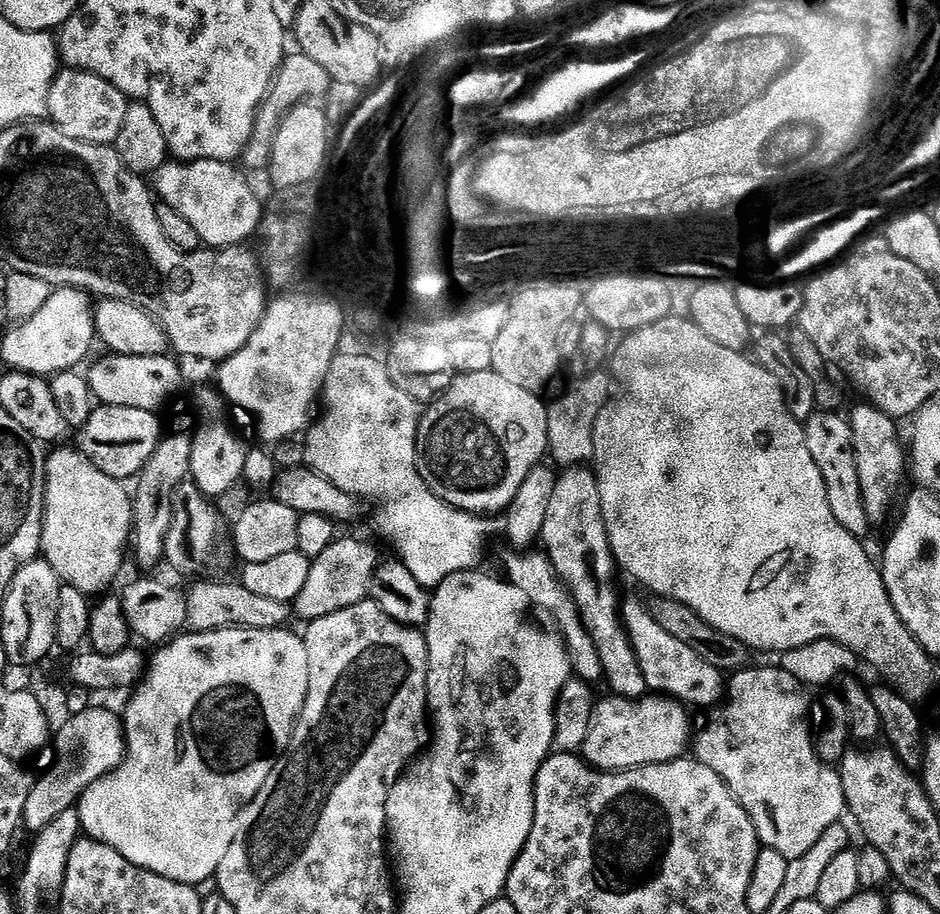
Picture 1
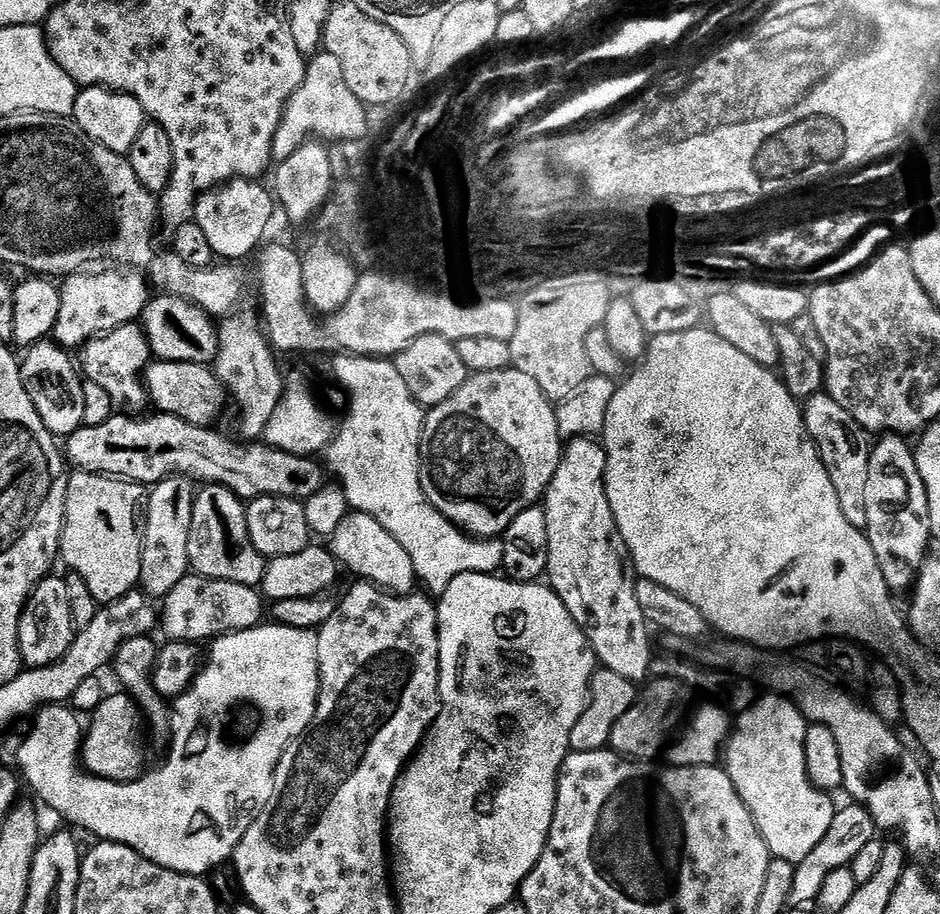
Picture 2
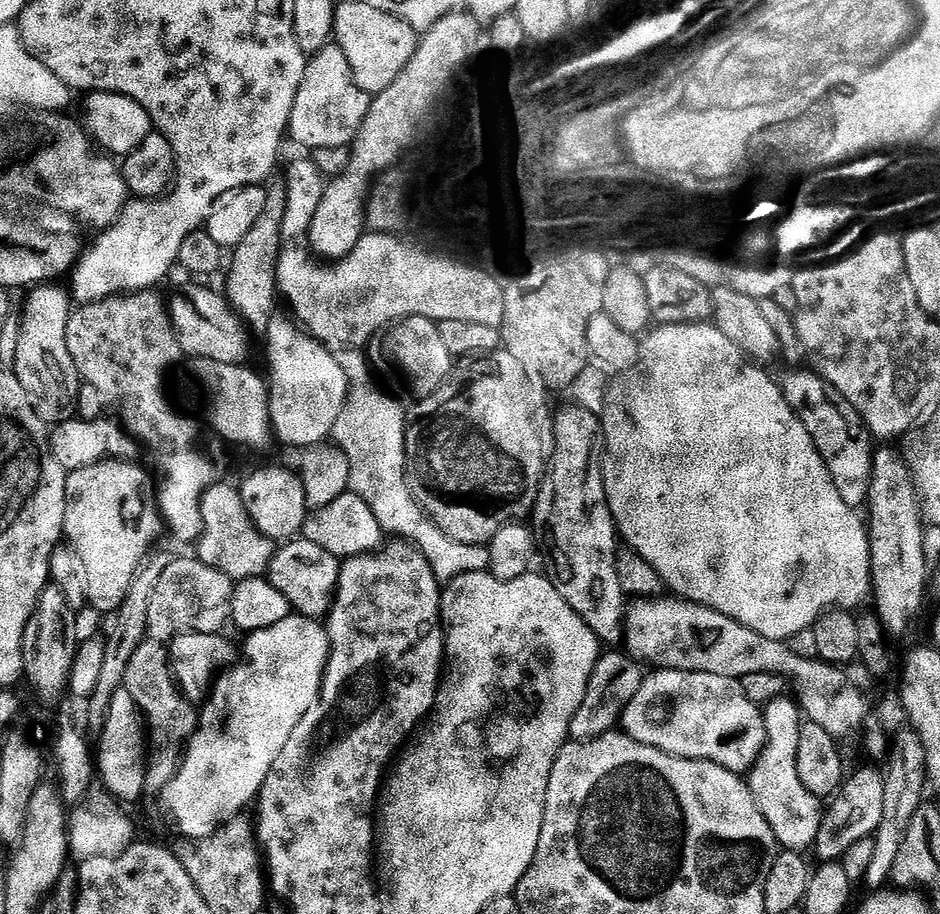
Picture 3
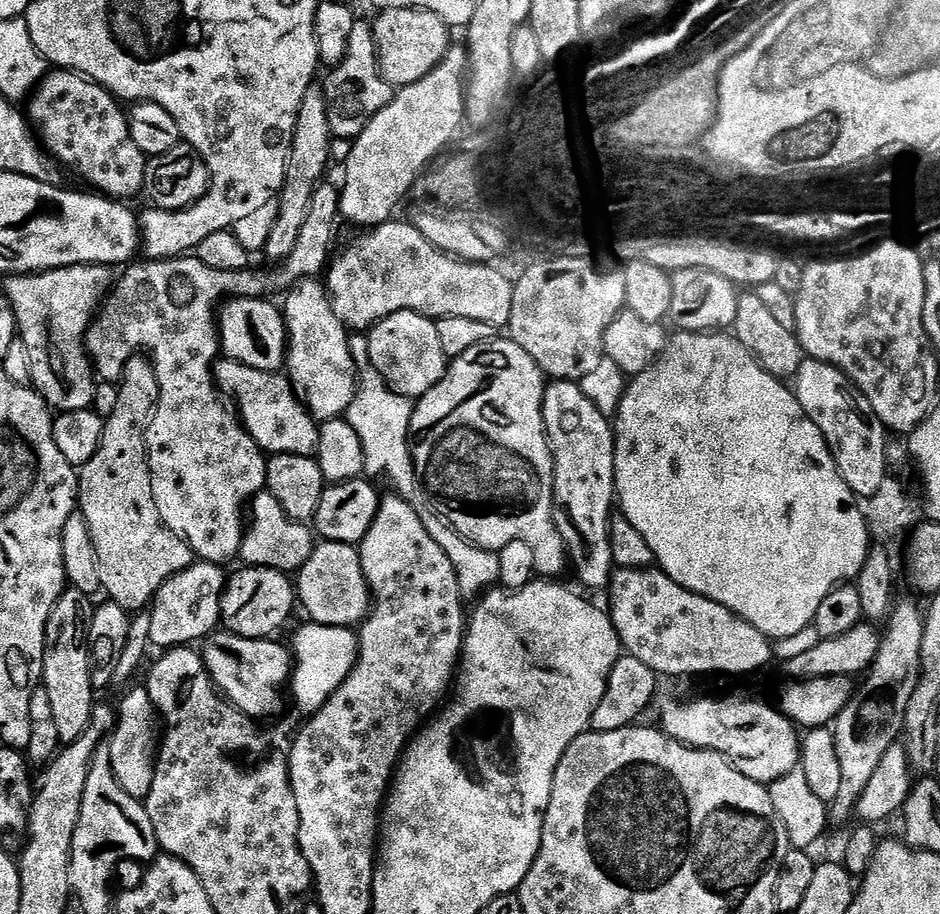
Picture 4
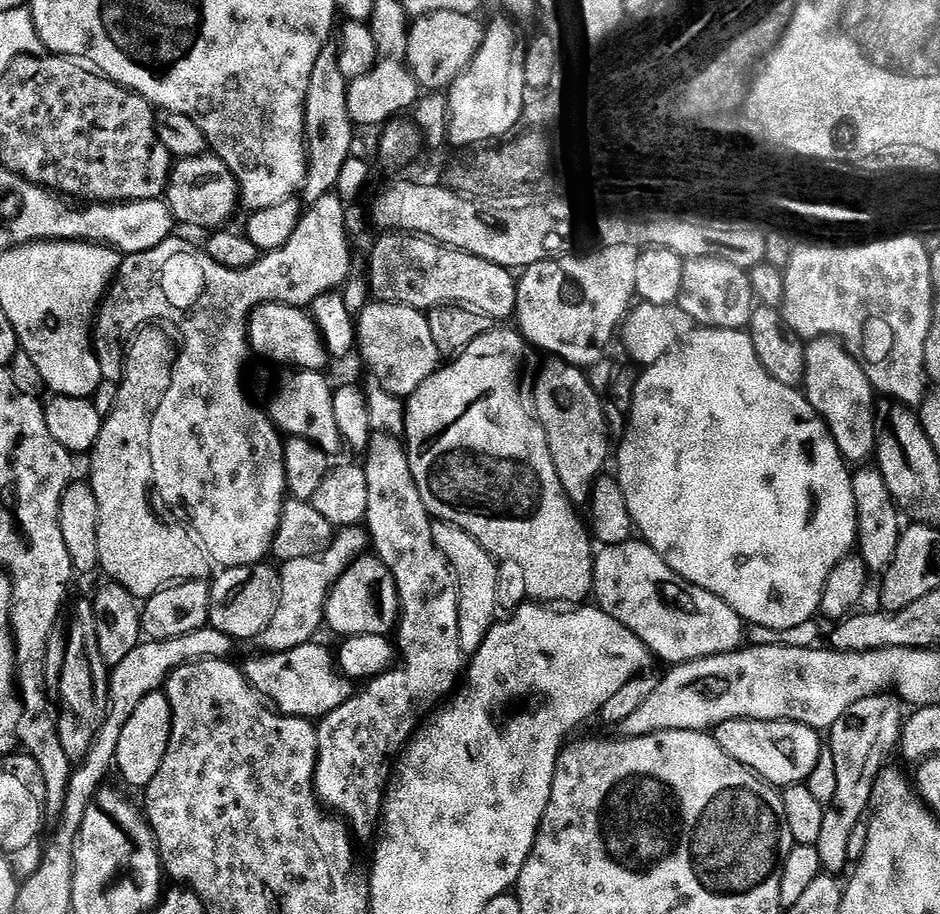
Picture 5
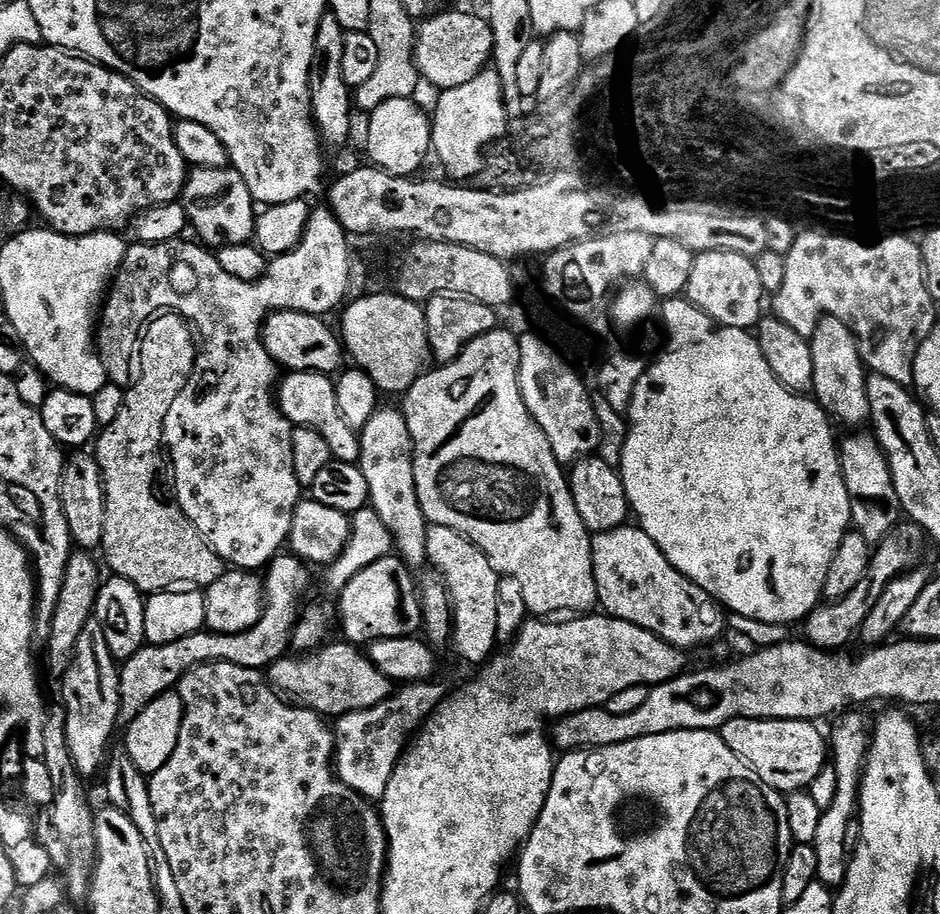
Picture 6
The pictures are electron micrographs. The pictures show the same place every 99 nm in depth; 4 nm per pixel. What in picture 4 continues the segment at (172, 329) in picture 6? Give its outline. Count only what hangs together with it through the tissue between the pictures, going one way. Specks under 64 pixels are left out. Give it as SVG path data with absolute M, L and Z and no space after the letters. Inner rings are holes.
M140 354L133 355L123 368L124 377L121 378L120 384L118 383L116 405L112 413L103 421L94 458L90 458L78 472L80 482L78 512L84 518L92 546L96 551L100 588L108 591L106 596L109 601L127 610L133 610L133 608L147 609L156 599L156 591L174 574L191 566L194 557L188 543L182 537L174 535L160 520L152 493L148 460L144 456L142 425L149 419L158 396L154 369Z

